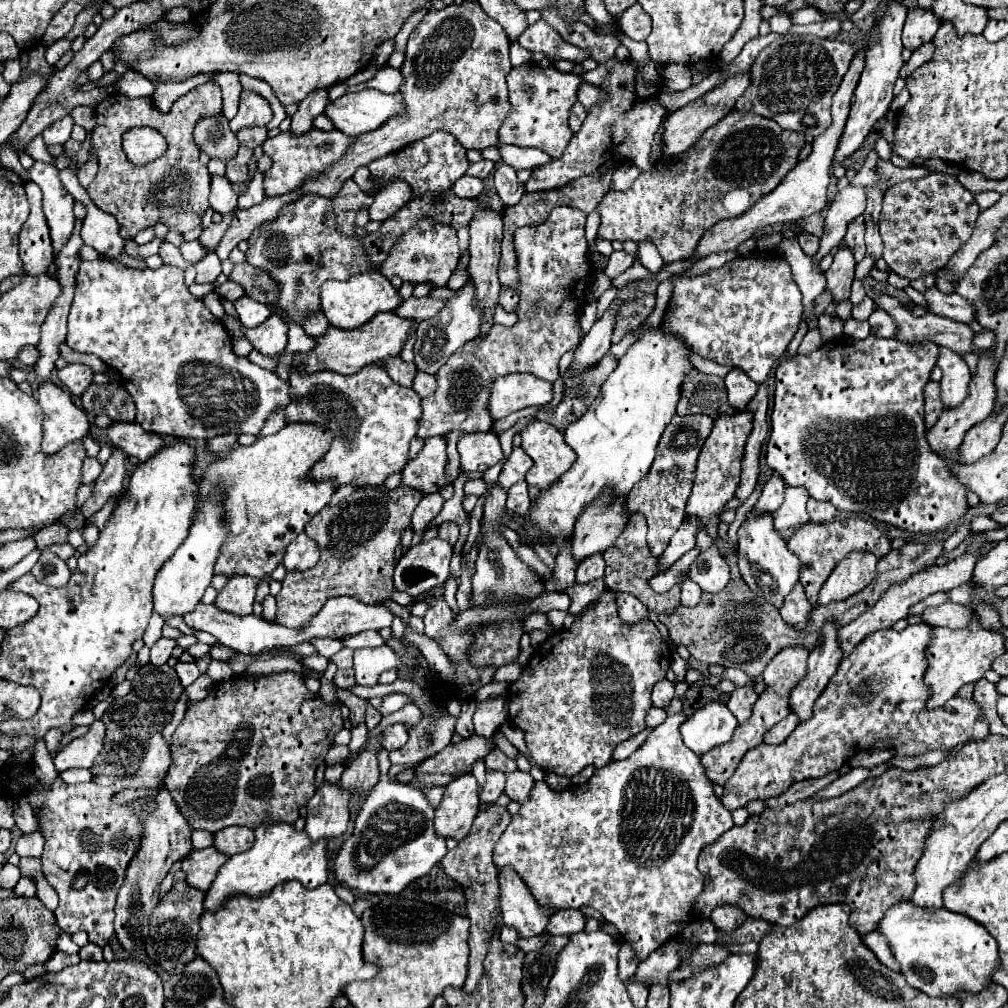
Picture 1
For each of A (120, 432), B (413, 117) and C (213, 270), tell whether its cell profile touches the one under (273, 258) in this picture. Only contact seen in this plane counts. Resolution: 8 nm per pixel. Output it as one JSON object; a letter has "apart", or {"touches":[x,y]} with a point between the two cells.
{"A":"apart","B":{"touches":[284,206]},"C":"apart"}

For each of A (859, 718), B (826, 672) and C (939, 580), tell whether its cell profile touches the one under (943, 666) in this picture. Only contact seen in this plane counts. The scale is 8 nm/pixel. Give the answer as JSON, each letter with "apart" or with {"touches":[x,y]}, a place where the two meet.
{"A":{"touches":[924,679]},"B":"apart","C":"apart"}

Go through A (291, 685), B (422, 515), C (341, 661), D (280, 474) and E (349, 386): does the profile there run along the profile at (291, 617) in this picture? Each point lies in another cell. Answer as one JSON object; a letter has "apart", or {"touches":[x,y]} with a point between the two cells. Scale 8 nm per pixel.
{"A":"apart","B":{"touches":[415,508]},"C":"apart","D":{"touches":[320,509]},"E":{"touches":[357,486]}}

